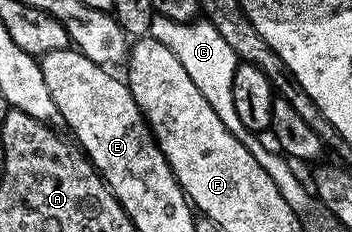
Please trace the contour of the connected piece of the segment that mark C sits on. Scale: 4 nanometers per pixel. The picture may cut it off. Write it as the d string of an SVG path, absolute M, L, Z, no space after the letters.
M156 16L151 21L150 37L155 38L161 44L165 44L165 48L169 48L175 53L177 60L181 60L181 65L185 67L185 72L189 72L193 84L205 88L209 104L217 112L217 116L220 116L230 134L235 135L245 148L249 148L249 152L253 154L257 164L261 164L261 168L265 168L265 172L269 172L269 180L273 180L273 184L277 184L281 196L285 196L285 200L294 208L296 214L306 215L306 210L310 208L311 202L313 203L313 194L308 183L304 179L303 183L295 175L294 168L296 169L296 167L282 153L276 152L274 149L271 151L269 147L263 146L262 141L264 139L258 134L252 134L251 130L245 128L245 124L238 119L233 103L233 75L239 61L236 53L233 52L233 48L230 48L229 44L222 39L221 34L217 32L213 24L209 24L205 20L171 22L168 18Z

